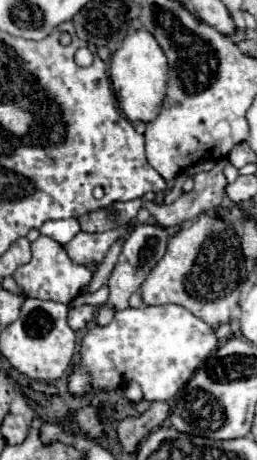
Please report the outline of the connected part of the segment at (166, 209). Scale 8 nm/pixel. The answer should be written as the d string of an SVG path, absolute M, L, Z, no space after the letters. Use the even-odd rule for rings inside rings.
M225 159L217 161L217 165L211 171L203 171L195 175L193 191L189 191L187 195L181 195L171 205L145 203L149 213L155 217L157 225L165 229L177 227L187 221L193 221L193 217L197 217L203 211L217 209L225 195L225 185L227 185L227 179L223 175L223 165L225 165Z

